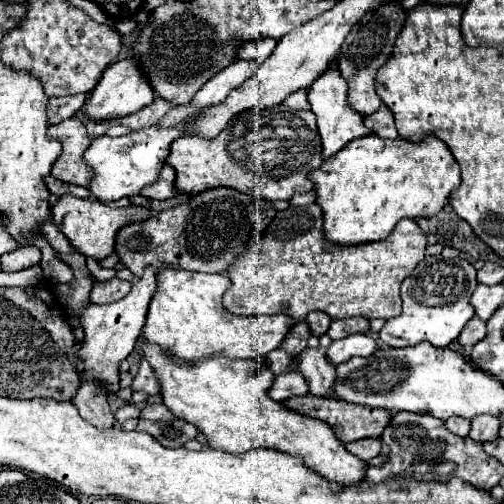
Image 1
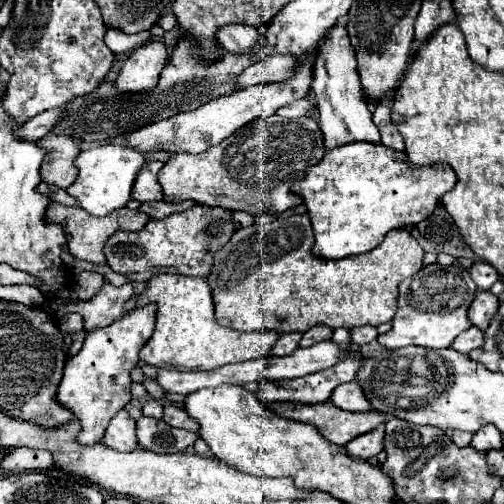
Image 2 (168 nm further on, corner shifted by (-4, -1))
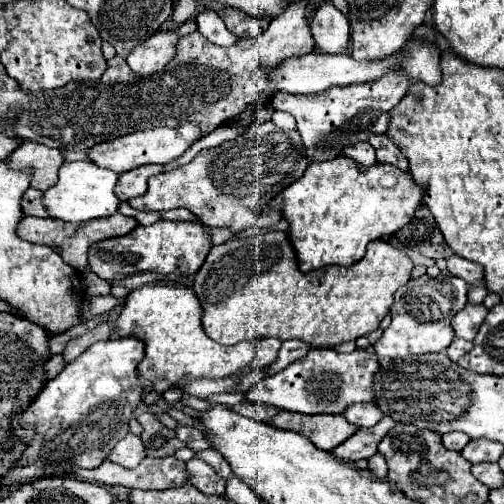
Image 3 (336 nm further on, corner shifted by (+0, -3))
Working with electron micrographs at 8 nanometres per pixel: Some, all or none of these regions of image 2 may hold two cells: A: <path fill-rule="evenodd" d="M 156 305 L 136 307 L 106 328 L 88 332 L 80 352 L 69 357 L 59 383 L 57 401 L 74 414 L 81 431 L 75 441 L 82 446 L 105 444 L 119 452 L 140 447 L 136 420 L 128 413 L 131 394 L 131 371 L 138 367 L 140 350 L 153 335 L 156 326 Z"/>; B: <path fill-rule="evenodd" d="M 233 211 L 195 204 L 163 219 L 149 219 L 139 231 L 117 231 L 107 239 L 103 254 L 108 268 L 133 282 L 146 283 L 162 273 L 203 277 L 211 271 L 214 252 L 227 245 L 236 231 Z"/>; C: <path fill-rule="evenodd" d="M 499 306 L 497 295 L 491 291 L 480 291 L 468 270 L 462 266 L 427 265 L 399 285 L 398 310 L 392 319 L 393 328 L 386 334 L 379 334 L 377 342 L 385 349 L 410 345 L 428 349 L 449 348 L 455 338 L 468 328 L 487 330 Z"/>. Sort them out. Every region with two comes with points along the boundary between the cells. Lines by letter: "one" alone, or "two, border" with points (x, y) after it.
A: two, border (127, 408), (122, 408), (108, 422), (101, 440), (102, 442)
B: one
C: two, border (479, 290), (474, 295), (466, 311), (472, 326)

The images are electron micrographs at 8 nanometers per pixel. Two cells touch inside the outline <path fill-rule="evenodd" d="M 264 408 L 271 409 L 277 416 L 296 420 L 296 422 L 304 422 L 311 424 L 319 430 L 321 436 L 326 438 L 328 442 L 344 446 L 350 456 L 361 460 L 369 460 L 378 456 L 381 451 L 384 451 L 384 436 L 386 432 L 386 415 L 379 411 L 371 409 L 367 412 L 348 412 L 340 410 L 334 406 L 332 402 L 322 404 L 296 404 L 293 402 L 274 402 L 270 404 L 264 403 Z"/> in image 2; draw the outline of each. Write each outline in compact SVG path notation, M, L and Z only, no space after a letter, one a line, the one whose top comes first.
M274 402L270 404L264 403L264 408L271 409L277 416L287 418L289 420L296 420L296 422L304 422L305 424L311 424L319 430L321 436L326 438L328 442L337 444L337 446L344 446L351 442L351 440L374 430L377 426L386 423L386 415L379 413L379 411L371 409L367 412L348 412L340 410L337 406L334 406L332 402L322 404L296 404L293 402Z
M386 423L377 426L370 432L361 434L345 445L347 453L361 460L369 460L369 458L378 456L381 451L384 451L385 432Z

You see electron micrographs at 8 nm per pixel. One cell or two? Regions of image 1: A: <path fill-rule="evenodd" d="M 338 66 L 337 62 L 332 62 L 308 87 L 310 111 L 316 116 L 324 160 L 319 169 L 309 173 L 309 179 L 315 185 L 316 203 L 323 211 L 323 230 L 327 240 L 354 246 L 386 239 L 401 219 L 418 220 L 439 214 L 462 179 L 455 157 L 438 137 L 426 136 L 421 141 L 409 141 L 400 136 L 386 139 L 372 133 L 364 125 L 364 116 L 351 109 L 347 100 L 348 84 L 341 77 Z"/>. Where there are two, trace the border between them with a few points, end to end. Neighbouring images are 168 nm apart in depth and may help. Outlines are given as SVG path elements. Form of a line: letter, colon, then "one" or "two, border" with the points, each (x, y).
A: two, border (371, 131), (362, 137), (354, 138), (332, 156), (324, 160)

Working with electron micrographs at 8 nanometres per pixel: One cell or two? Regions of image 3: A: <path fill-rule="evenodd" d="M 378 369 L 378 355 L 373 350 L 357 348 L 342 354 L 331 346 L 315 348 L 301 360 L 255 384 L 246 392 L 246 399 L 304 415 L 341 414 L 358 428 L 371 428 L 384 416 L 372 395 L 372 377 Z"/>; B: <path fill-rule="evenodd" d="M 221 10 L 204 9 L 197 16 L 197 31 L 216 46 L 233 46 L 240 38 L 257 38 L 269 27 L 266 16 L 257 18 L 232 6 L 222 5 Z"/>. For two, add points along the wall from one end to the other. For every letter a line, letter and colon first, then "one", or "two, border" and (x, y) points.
A: two, border (373, 401), (351, 403), (343, 410), (342, 414)
B: two, border (218, 12), (217, 14), (224, 25), (240, 37)

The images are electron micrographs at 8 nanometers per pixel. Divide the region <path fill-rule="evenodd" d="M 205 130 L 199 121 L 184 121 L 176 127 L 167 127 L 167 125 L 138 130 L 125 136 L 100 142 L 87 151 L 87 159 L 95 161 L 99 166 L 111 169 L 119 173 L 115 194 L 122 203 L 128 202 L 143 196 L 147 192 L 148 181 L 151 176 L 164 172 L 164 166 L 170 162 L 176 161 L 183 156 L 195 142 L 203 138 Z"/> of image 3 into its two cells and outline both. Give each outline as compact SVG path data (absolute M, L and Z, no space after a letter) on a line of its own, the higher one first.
M184 121L176 127L167 127L167 125L138 130L125 136L100 142L87 151L87 159L95 161L99 166L111 169L111 171L122 172L133 170L144 165L166 165L176 161L183 156L195 142L203 138L205 130L199 121Z
M144 165L119 175L115 194L122 203L143 196L147 192L148 181L151 176L164 172L163 165Z

